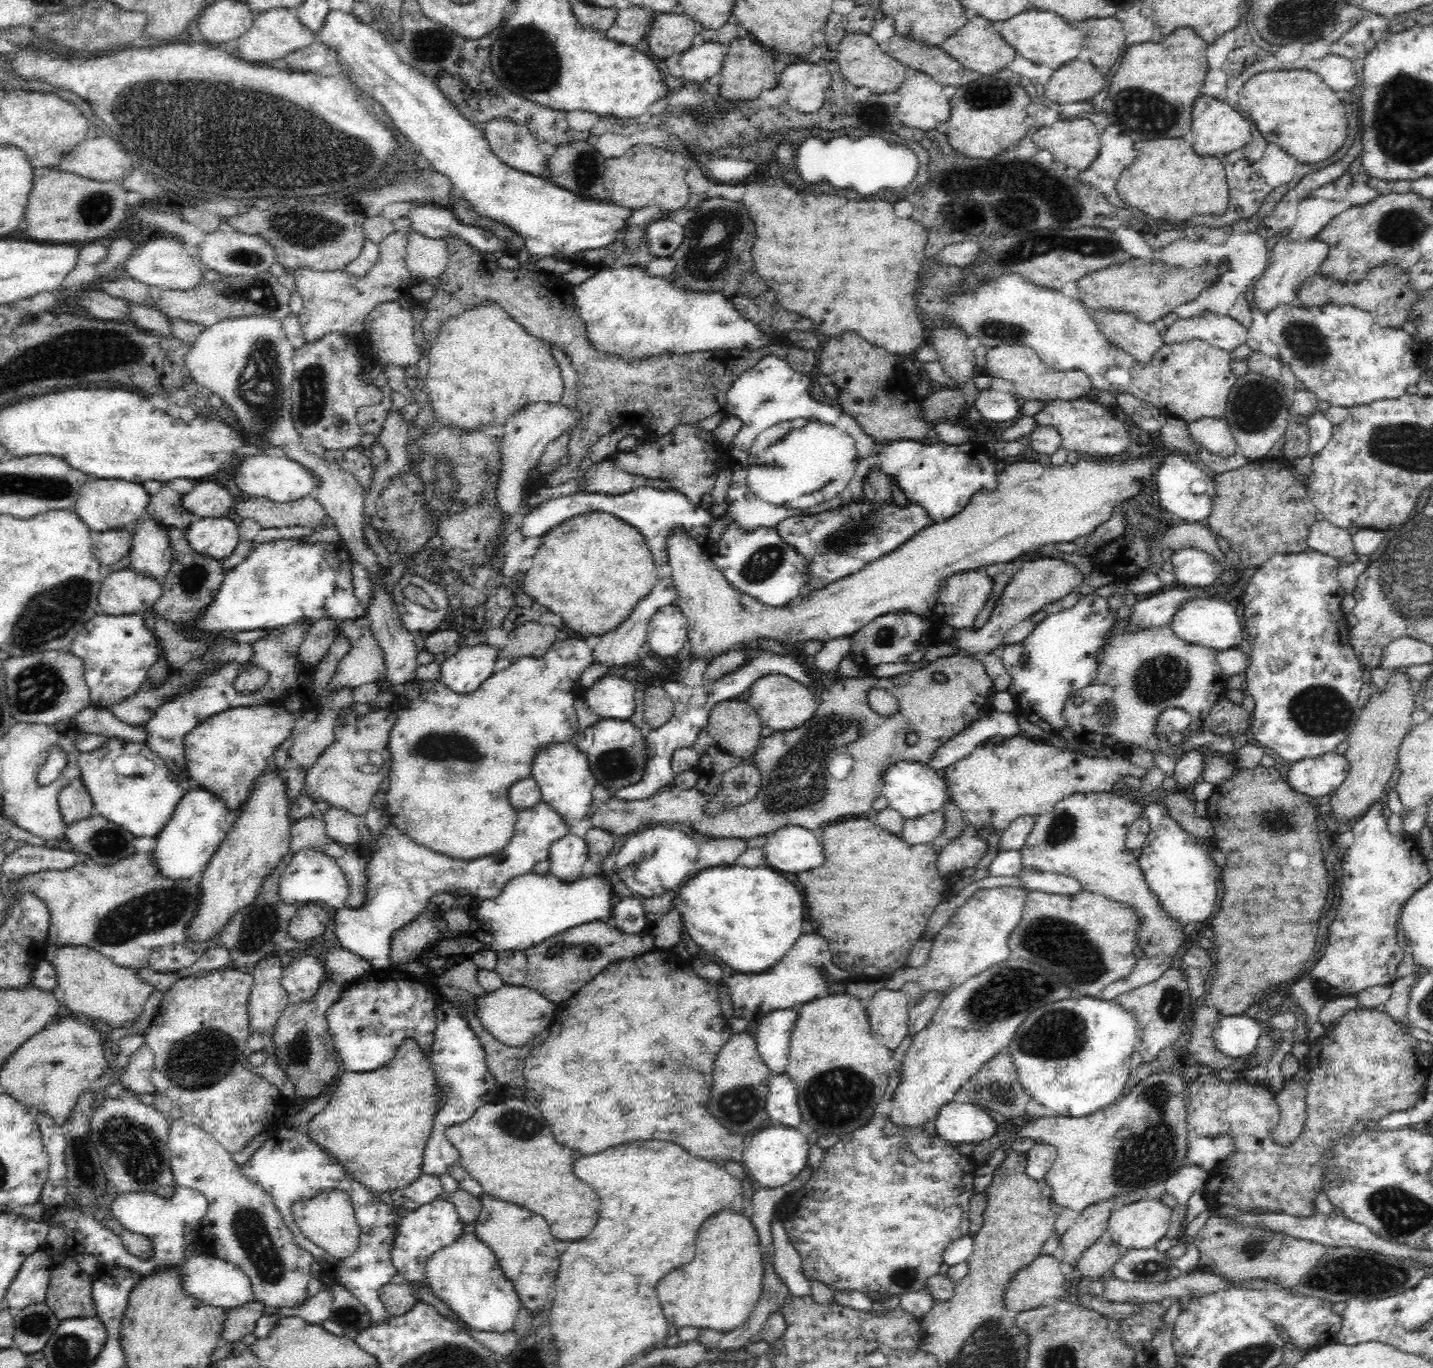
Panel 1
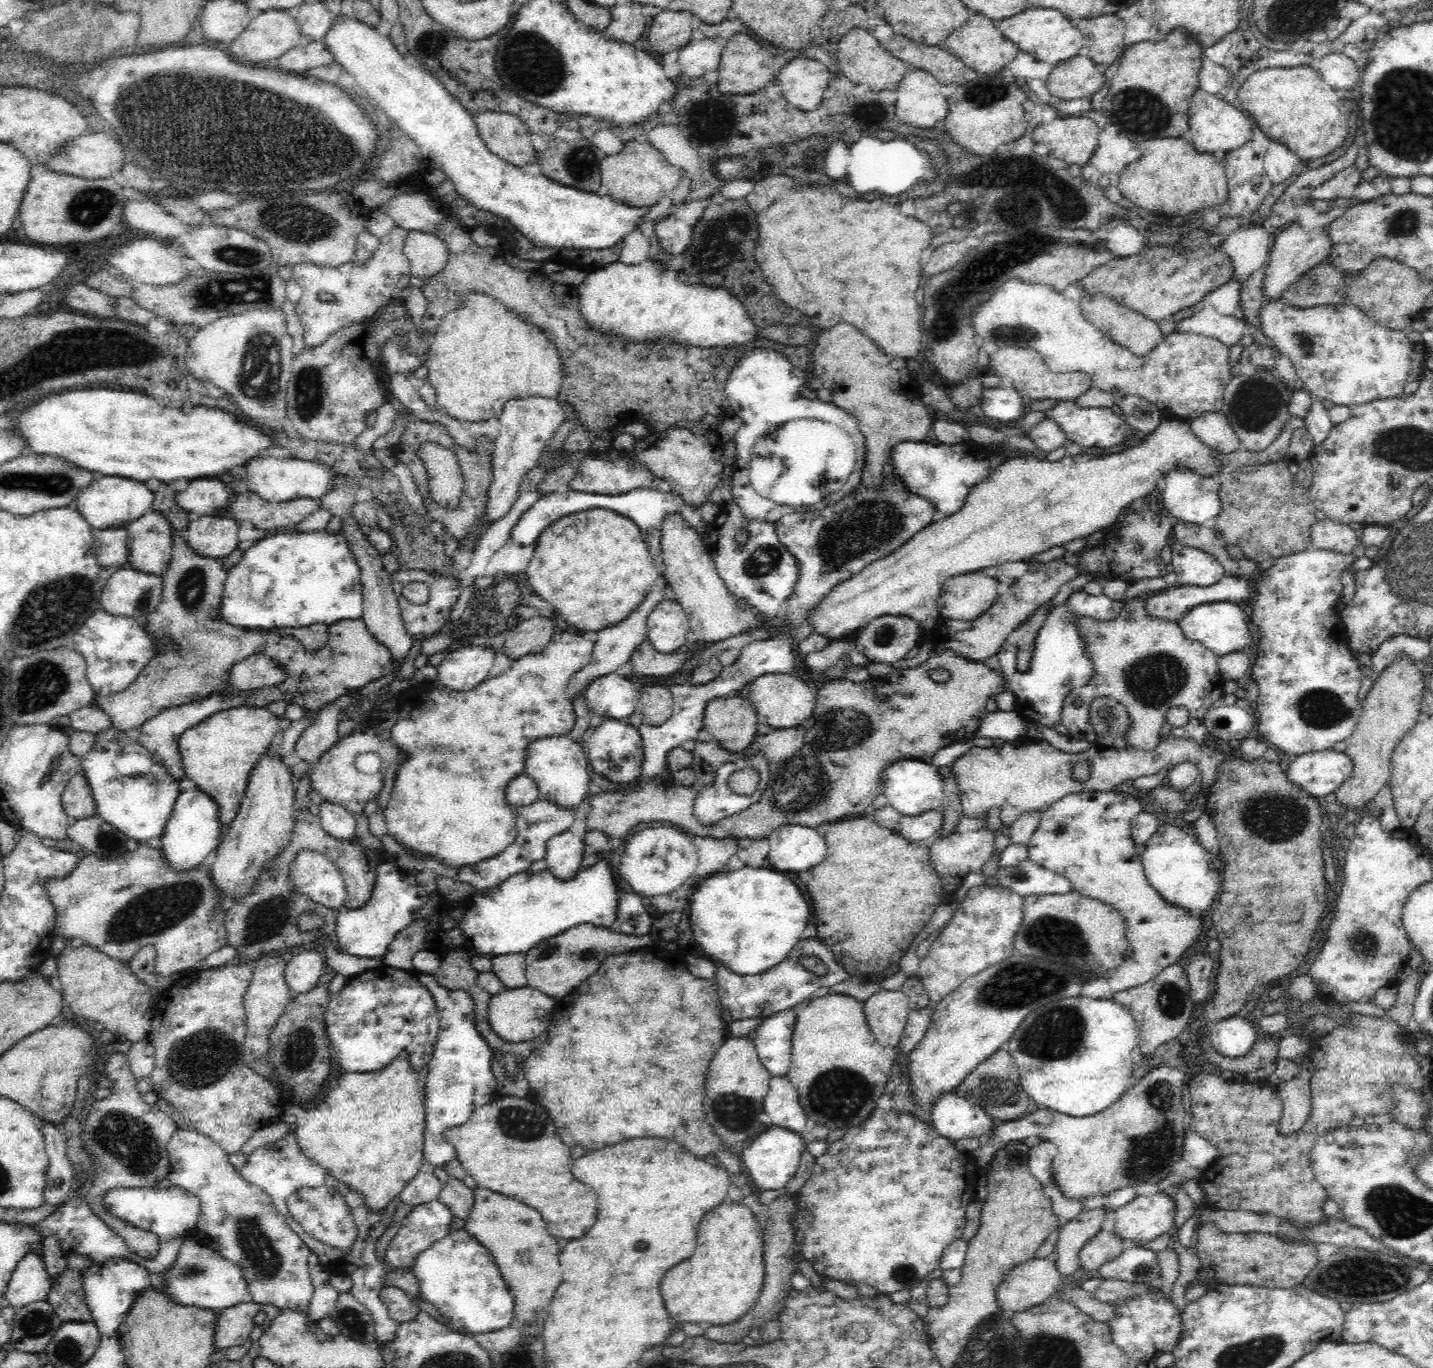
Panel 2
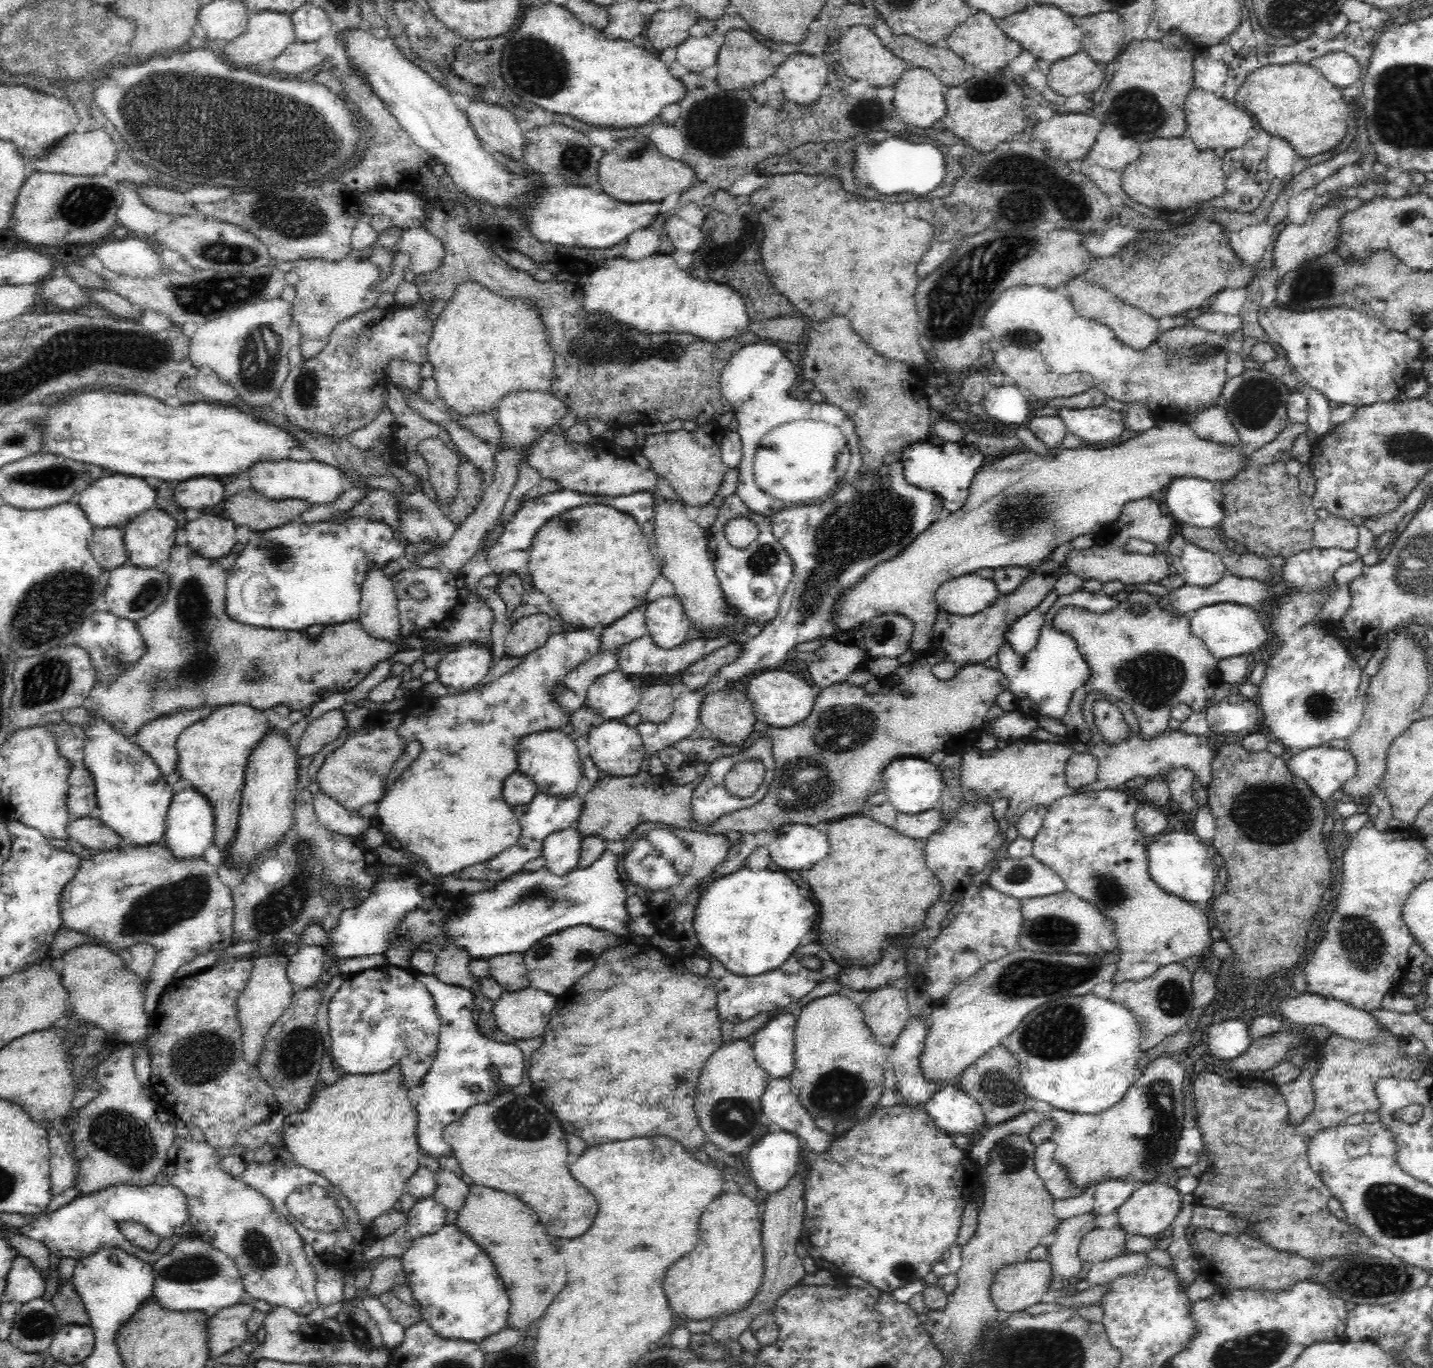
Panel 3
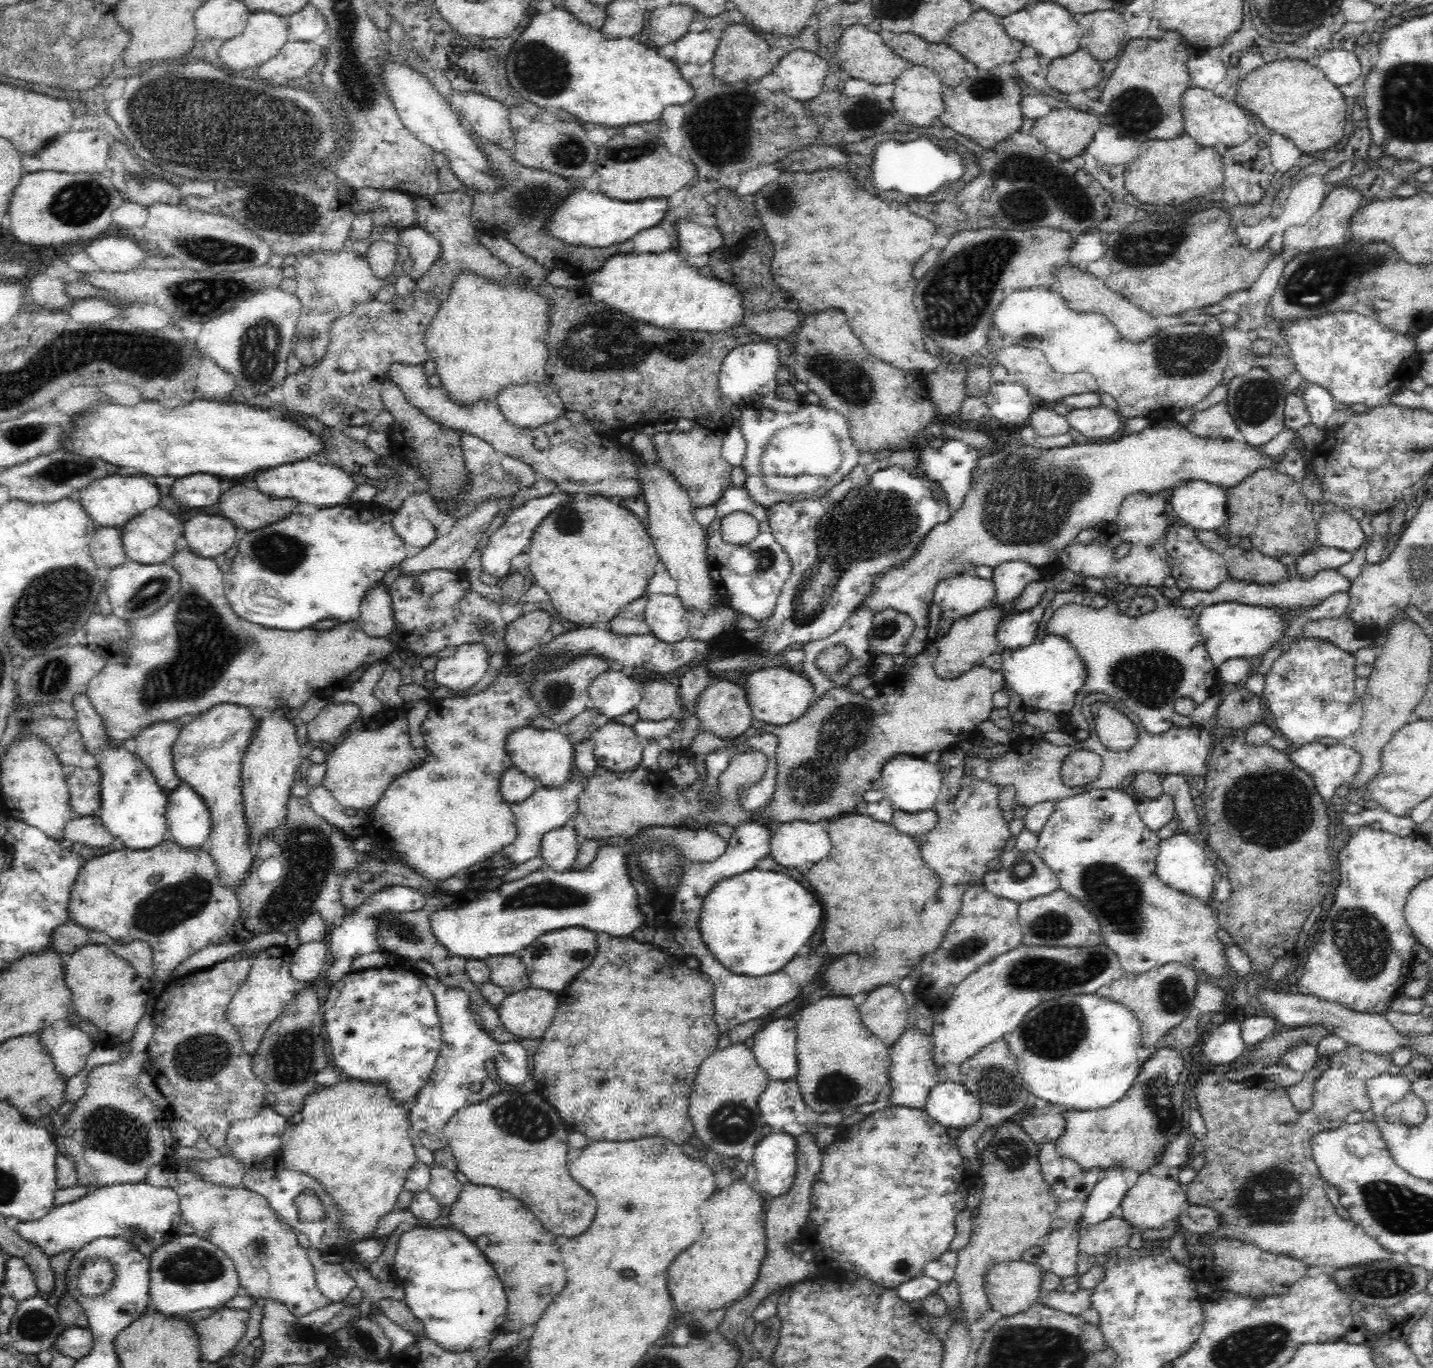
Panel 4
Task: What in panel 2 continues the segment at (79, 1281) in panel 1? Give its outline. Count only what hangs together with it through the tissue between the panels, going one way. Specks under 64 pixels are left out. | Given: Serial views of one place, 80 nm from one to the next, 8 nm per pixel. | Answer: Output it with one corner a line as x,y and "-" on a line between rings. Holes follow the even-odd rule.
66,1267
51,1278
46,1300
63,1322
92,1322
82,1285
82,1271

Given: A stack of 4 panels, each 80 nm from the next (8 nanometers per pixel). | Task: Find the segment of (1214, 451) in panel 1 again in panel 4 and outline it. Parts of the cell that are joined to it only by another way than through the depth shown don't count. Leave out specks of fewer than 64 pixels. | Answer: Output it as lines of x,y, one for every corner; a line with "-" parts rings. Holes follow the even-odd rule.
1225,402
1197,412
1186,427
1194,436
1200,438
1216,437
1225,441
1240,438
1238,427
1234,424

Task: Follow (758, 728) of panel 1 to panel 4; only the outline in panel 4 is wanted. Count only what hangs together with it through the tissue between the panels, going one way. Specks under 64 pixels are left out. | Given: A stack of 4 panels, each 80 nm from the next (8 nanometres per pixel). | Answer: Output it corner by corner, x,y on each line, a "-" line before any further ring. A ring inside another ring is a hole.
720,680
718,684
710,684
698,696
695,715
702,722
704,728
716,736
719,736
723,743
744,734
752,726
752,709
748,703
746,692
738,688
732,682

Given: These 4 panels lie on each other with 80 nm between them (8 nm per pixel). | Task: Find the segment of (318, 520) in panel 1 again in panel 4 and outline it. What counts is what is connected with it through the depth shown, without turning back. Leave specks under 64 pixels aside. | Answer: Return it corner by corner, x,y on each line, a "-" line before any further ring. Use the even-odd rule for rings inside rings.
233,486
219,498
220,512
223,517
231,520
236,528
246,528
248,531
270,525
285,519
288,515
296,512
298,501
293,498
274,498
264,495
255,486

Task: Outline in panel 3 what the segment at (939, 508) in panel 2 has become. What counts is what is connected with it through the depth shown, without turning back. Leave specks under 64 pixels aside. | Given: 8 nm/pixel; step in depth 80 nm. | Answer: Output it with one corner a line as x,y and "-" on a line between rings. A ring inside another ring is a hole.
925,440
906,445
899,456
905,462
903,469
906,482
915,487
924,488
925,491
933,492
942,499
945,515
956,512
964,506
969,496
972,479
986,458
975,446
966,442
945,442
941,445
934,445

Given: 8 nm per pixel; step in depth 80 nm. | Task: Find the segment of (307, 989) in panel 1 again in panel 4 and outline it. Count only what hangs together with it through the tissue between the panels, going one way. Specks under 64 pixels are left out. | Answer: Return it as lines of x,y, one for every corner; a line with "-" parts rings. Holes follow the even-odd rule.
326,941
301,944
290,957
290,975
302,986
310,985
322,972
326,960

